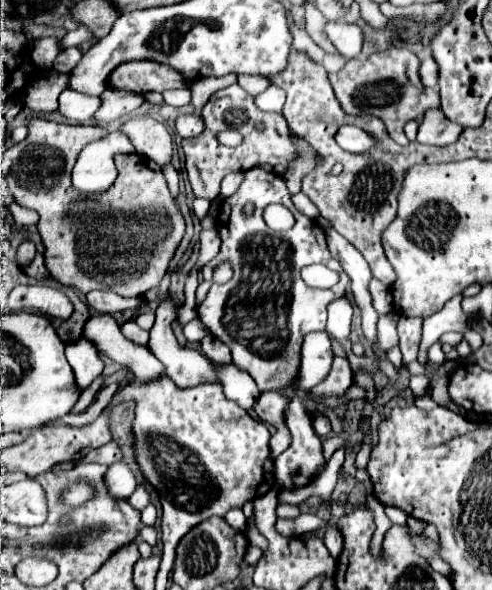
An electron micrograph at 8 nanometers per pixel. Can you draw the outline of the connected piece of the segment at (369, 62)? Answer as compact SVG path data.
M387 48L383 52L371 54L365 60L349 60L339 72L329 74L329 82L345 112L349 112L349 100L353 100L357 106L367 108L367 112L379 116L385 122L389 136L397 144L409 142L403 134L403 126L409 120L415 120L423 116L425 110L439 106L439 92L421 84L419 58L407 48Z

